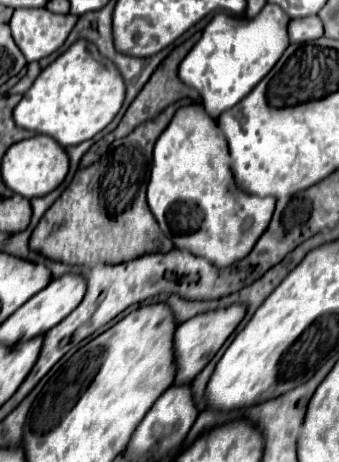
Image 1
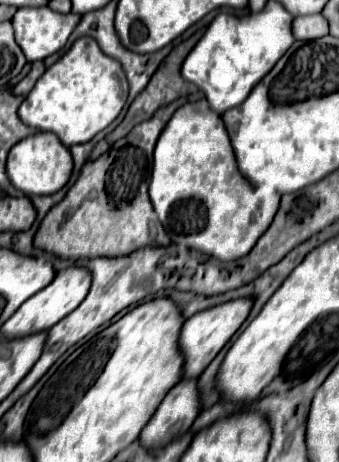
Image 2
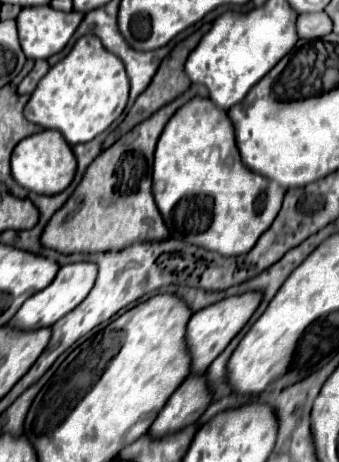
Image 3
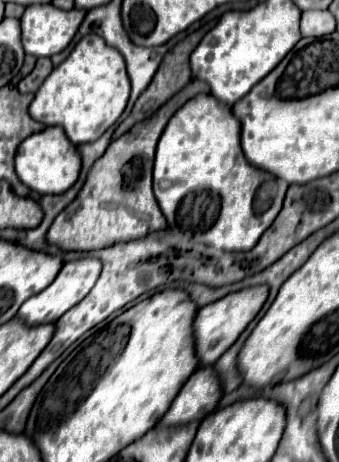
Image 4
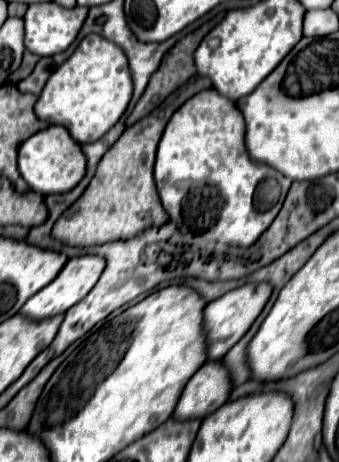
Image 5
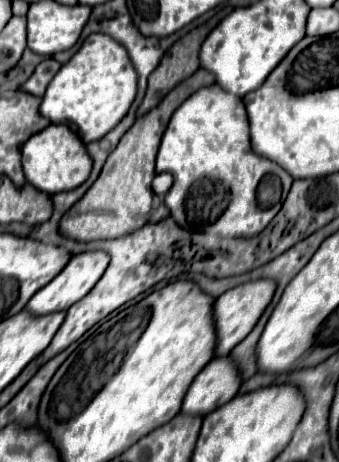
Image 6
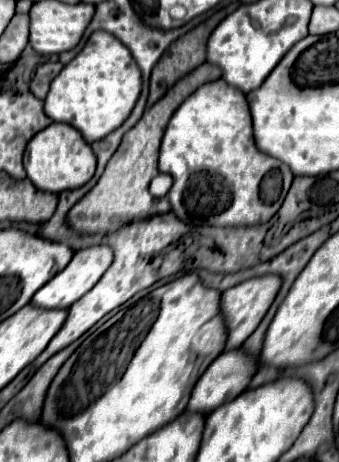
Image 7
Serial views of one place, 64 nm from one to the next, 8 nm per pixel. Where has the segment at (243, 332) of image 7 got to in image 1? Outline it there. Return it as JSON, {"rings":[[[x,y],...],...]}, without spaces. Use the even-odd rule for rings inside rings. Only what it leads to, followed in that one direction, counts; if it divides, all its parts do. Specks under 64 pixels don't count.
{"rings":[[[232,304],[226,308],[198,314],[178,324],[176,334],[174,334],[174,350],[176,350],[176,362],[178,362],[178,374],[176,374],[174,384],[190,384],[202,372],[202,368],[214,358],[214,354],[222,348],[222,344],[230,338],[230,334],[242,322],[244,314],[246,314],[244,304]]]}

